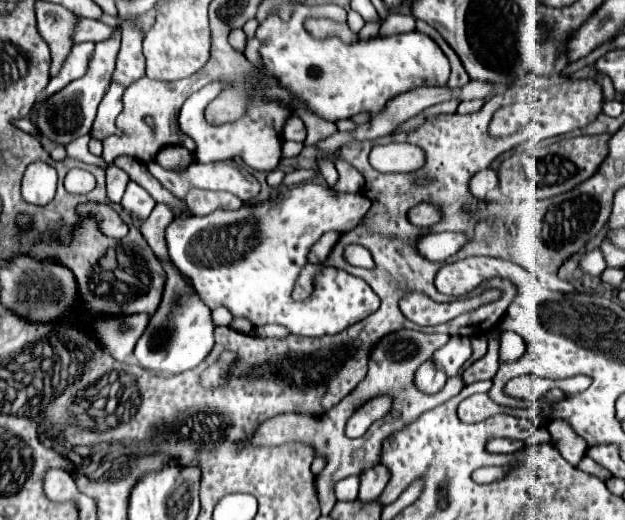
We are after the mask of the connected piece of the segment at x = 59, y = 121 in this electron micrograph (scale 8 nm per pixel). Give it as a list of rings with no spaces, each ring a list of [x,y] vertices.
[[[119,40],[97,42],[93,58],[89,62],[89,72],[83,78],[69,82],[63,90],[59,90],[53,96],[47,96],[45,100],[39,102],[33,122],[39,130],[41,140],[51,140],[55,144],[65,146],[65,144],[73,142],[75,138],[85,136],[89,132],[89,126],[93,126],[93,120],[97,114],[97,106],[99,106],[101,98],[105,96],[105,92],[111,84],[117,52],[119,52]]]

